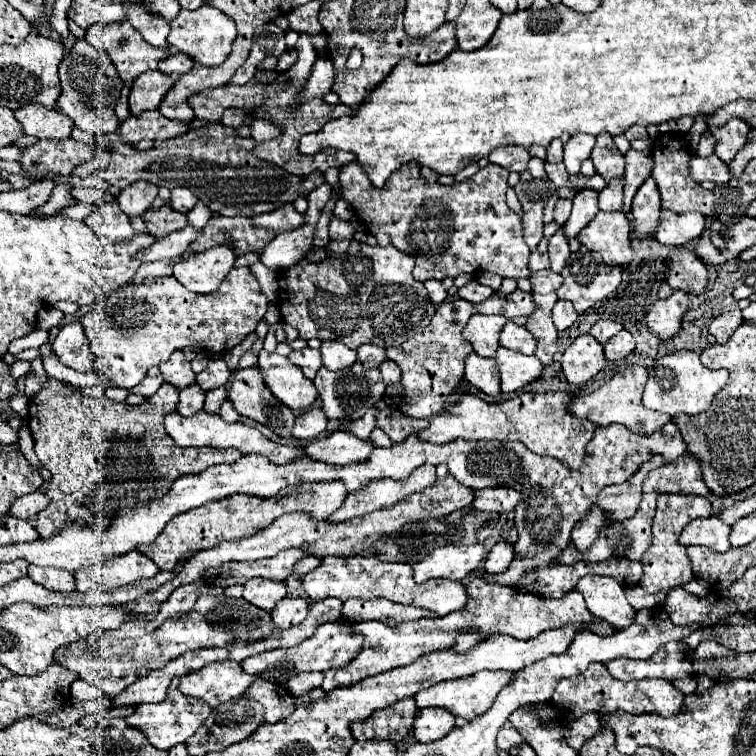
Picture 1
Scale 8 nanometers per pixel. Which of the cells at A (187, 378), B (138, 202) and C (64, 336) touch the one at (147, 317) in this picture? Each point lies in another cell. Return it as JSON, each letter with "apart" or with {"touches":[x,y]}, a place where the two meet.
{"A":{"touches":[170,354]},"B":"apart","C":{"touches":[88,343]}}

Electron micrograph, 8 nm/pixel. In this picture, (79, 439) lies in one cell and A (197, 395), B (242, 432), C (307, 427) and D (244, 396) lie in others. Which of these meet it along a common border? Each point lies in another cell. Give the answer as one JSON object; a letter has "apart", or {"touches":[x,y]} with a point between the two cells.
{"A":{"touches":[178,399]},"B":{"touches":[193,446]},"C":"apart","D":"apart"}

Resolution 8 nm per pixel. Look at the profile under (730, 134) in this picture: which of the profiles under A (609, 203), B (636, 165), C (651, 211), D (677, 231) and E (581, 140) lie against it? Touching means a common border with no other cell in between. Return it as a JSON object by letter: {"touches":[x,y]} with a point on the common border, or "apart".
{"A":"apart","B":"apart","C":"apart","D":"apart","E":"apart"}

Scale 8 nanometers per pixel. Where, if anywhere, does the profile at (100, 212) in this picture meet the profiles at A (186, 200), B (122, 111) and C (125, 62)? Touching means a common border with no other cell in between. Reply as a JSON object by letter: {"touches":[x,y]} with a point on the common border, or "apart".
{"A":"apart","B":"apart","C":"apart"}

